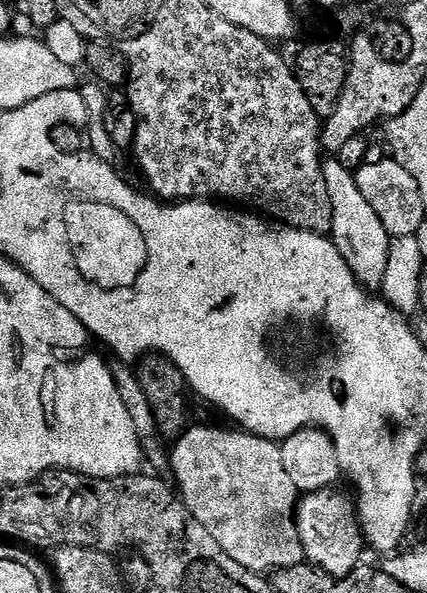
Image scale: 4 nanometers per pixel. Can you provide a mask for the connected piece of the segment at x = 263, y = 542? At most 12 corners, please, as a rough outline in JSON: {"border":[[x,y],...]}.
{"border":[[190,426],[181,499],[239,566],[306,563],[280,443]]}

